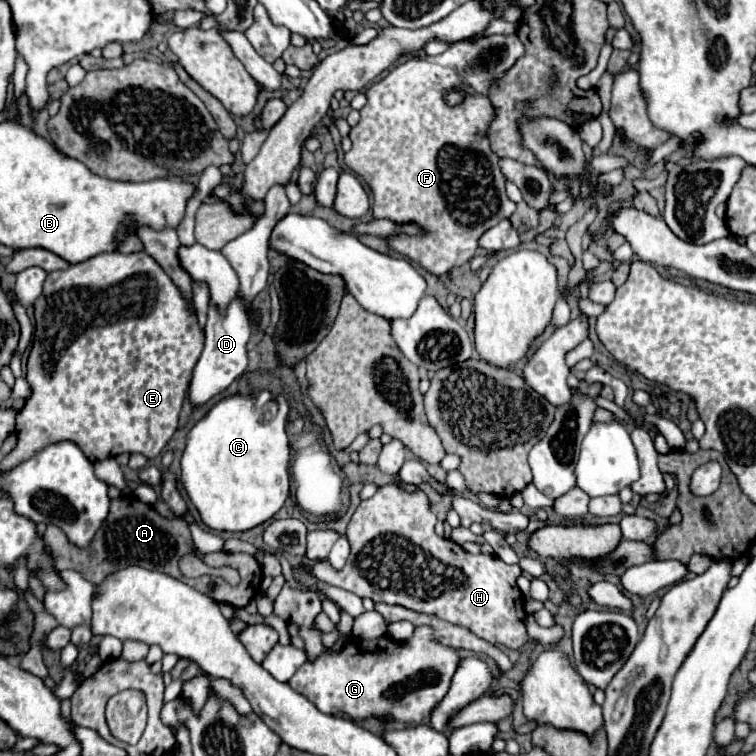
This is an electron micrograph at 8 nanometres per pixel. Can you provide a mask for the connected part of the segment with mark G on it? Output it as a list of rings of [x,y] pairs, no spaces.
[[[429,626],[415,628],[413,636],[407,642],[395,642],[391,638],[375,638],[375,640],[355,640],[359,650],[351,650],[351,640],[337,652],[321,652],[317,660],[307,660],[295,676],[289,680],[289,686],[311,700],[323,714],[337,714],[339,710],[349,714],[353,720],[377,718],[383,714],[391,714],[397,722],[419,724],[427,718],[433,708],[443,700],[445,692],[449,690],[453,672],[461,662],[459,652],[453,646],[441,644]]]

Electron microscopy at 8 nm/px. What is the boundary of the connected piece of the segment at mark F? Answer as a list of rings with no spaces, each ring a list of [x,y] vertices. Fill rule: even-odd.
[[[493,34],[493,36],[487,36],[487,38],[481,38],[477,42],[459,42],[455,46],[451,46],[449,50],[445,50],[443,54],[437,54],[437,56],[411,56],[407,60],[403,60],[399,66],[395,66],[383,80],[375,82],[369,90],[367,90],[367,106],[361,110],[361,120],[355,128],[351,128],[349,132],[349,138],[353,142],[353,148],[345,154],[345,164],[359,176],[363,176],[363,180],[369,184],[371,188],[371,194],[373,194],[373,216],[375,218],[389,218],[389,220],[395,220],[395,222],[419,222],[427,234],[423,236],[397,236],[393,240],[389,240],[389,244],[393,244],[391,248],[415,262],[419,262],[423,268],[427,268],[431,274],[445,274],[447,270],[455,268],[455,266],[463,266],[465,262],[469,262],[473,256],[475,256],[475,250],[477,250],[477,240],[479,236],[487,230],[487,228],[493,228],[497,222],[501,222],[503,218],[509,218],[513,212],[515,212],[515,202],[511,202],[505,194],[505,176],[499,168],[499,156],[491,150],[491,144],[489,144],[489,138],[487,138],[487,130],[489,130],[489,124],[493,122],[495,118],[495,106],[491,104],[491,98],[489,98],[489,90],[491,86],[495,86],[497,80],[501,80],[501,76],[505,76],[505,72],[525,54],[525,46],[521,44],[521,40],[515,36],[515,34]],[[449,90],[467,90],[465,92],[465,98],[461,104],[455,104],[455,106],[449,106],[447,100],[445,100],[445,94]]]

